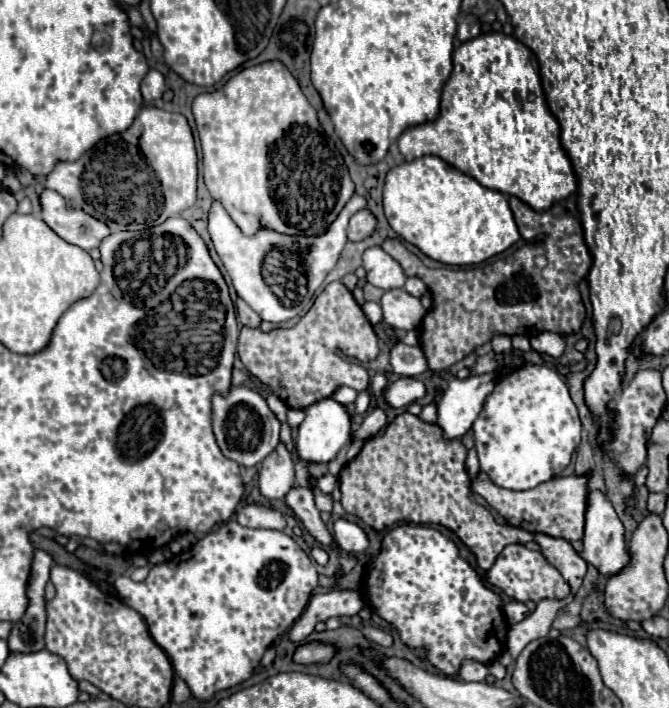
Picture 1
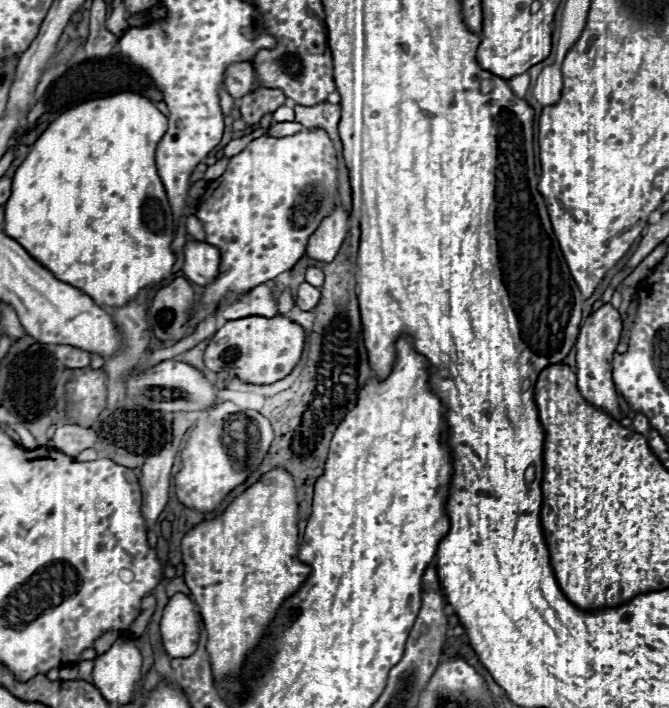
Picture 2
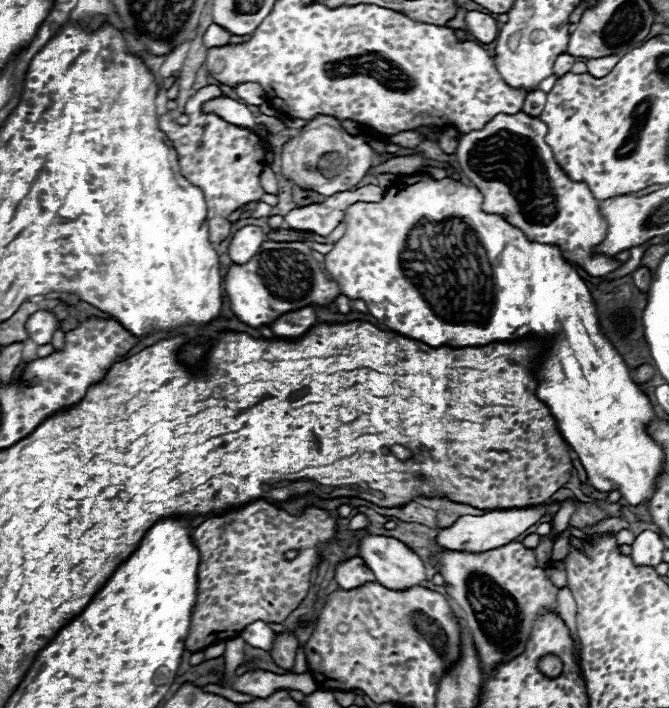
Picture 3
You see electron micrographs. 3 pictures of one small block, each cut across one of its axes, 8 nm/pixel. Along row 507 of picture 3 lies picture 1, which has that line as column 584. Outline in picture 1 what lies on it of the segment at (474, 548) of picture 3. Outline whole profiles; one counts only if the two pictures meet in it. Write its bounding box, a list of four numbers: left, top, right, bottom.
[582,490,630,578]

